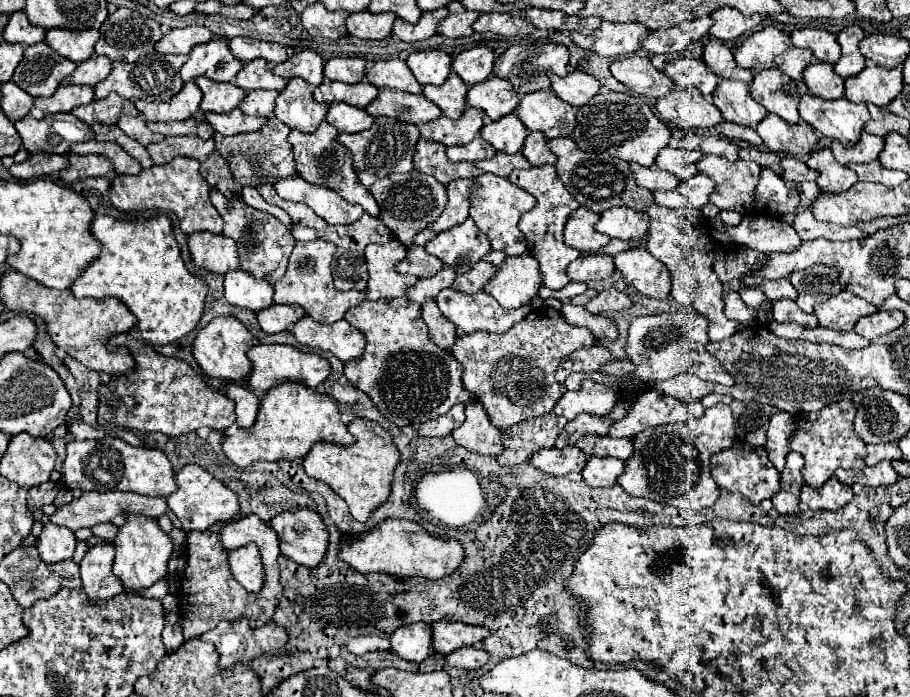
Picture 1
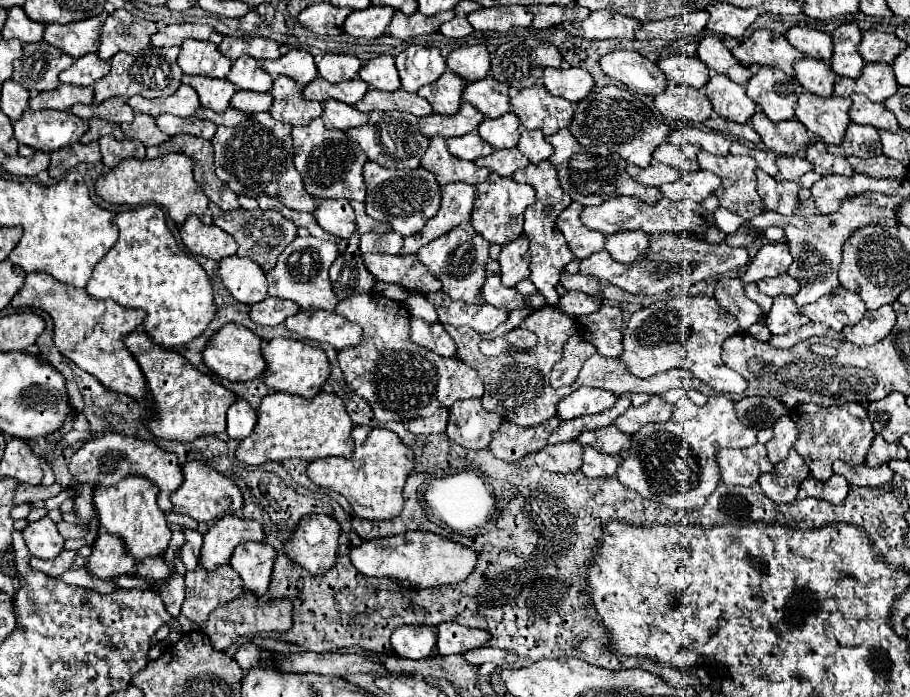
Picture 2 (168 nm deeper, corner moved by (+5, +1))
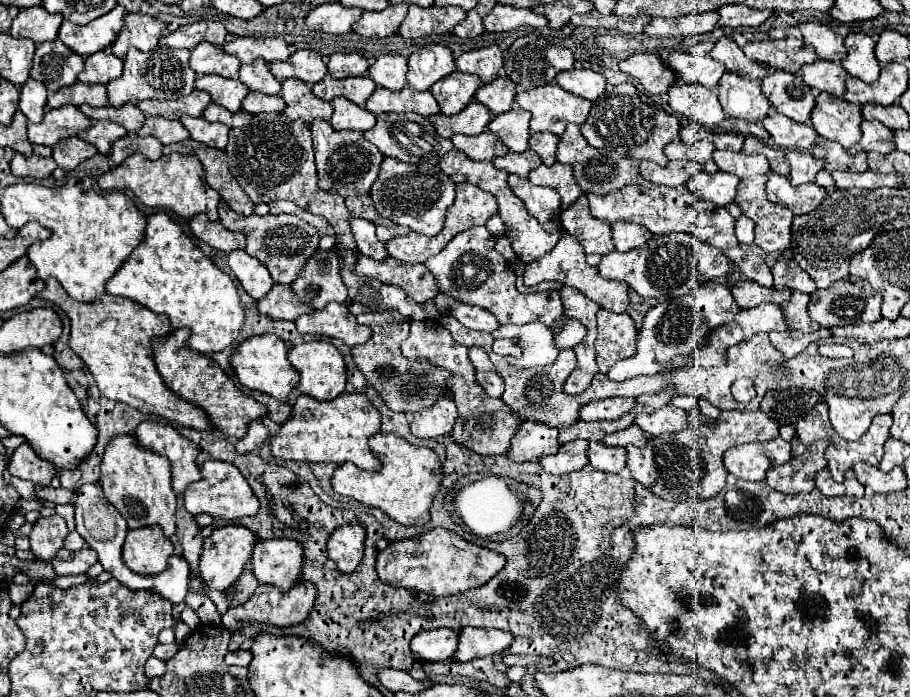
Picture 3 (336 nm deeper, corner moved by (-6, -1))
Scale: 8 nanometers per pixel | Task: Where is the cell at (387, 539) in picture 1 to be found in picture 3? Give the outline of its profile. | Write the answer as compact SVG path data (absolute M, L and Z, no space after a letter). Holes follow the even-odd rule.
M430 529L418 537L392 541L388 549L378 553L378 577L392 587L416 589L434 597L458 595L462 591L482 587L504 567L504 557L486 547L474 545L448 529Z

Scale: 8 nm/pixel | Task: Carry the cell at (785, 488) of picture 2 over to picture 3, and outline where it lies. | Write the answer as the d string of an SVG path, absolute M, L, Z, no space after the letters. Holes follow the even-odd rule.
M814 441L808 445L802 457L792 457L782 467L768 469L766 481L772 489L780 493L802 493L814 489L814 475L826 467L826 449L828 441Z

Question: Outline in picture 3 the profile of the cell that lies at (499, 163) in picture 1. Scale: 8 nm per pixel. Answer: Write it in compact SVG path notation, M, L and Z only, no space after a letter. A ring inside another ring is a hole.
M528 149L524 153L510 151L504 157L496 157L492 163L494 163L496 169L504 169L508 173L516 173L516 175L522 175L522 177L526 177L532 169L536 169L538 165L542 165L540 157L532 149Z

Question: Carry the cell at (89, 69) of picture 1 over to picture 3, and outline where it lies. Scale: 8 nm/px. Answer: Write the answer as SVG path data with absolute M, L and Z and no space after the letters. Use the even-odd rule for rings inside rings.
M98 51L86 57L84 71L78 75L78 81L82 83L102 83L106 85L112 79L118 79L122 75L122 59L116 57L112 51Z

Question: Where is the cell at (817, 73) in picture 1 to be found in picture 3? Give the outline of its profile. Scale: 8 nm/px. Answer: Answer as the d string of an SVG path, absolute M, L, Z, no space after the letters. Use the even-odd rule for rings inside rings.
M816 59L812 63L802 65L802 79L818 91L826 91L830 95L842 97L844 95L844 81L848 73L840 67L840 63Z

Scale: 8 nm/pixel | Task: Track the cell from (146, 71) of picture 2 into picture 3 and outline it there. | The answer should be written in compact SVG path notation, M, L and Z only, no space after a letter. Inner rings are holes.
M158 45L152 51L128 49L124 57L124 73L122 77L110 81L108 99L114 107L122 107L126 103L138 103L142 99L178 99L186 97L194 91L196 73L188 65L190 51L188 49L170 49L166 45Z

